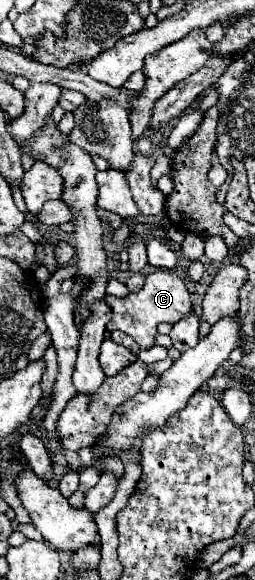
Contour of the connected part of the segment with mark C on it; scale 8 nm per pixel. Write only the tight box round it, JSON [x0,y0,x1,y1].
[104,270,192,350]

